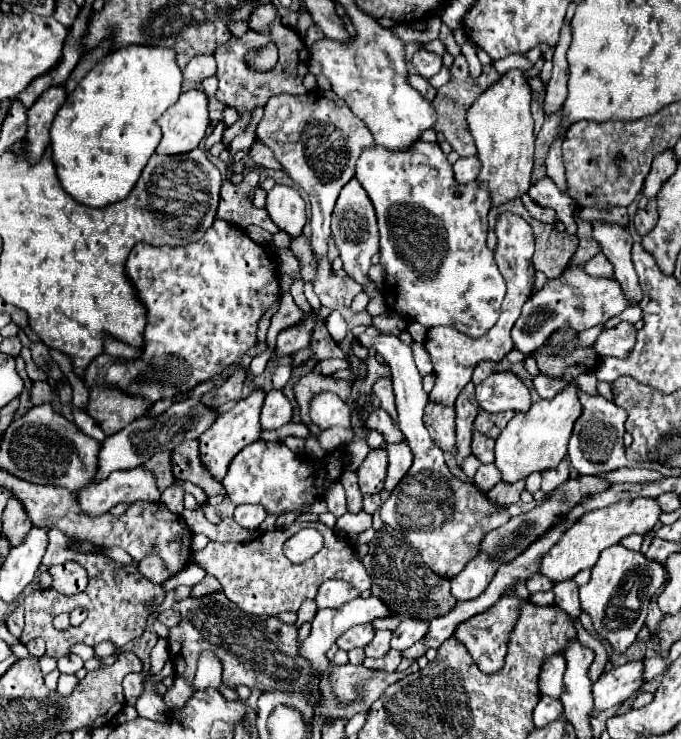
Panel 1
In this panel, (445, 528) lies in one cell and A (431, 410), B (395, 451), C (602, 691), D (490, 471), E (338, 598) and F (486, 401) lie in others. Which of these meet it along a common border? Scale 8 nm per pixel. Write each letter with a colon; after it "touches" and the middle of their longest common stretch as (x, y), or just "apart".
A: touches (428, 430)
B: touches (409, 466)
C: apart
D: touches (479, 488)
E: apart
F: apart

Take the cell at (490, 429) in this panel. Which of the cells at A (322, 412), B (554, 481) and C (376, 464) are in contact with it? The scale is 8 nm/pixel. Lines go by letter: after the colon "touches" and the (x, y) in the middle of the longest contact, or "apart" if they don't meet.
A: apart
B: apart
C: apart

